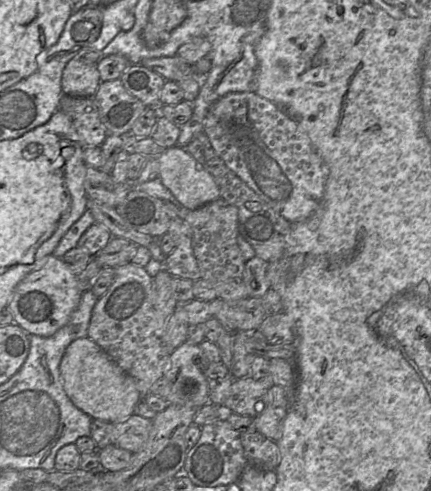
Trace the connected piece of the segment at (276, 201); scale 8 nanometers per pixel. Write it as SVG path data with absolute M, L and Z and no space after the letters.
M254 91L228 93L210 107L203 131L226 166L290 223L304 221L316 212L325 192L327 167L308 135L283 109Z

